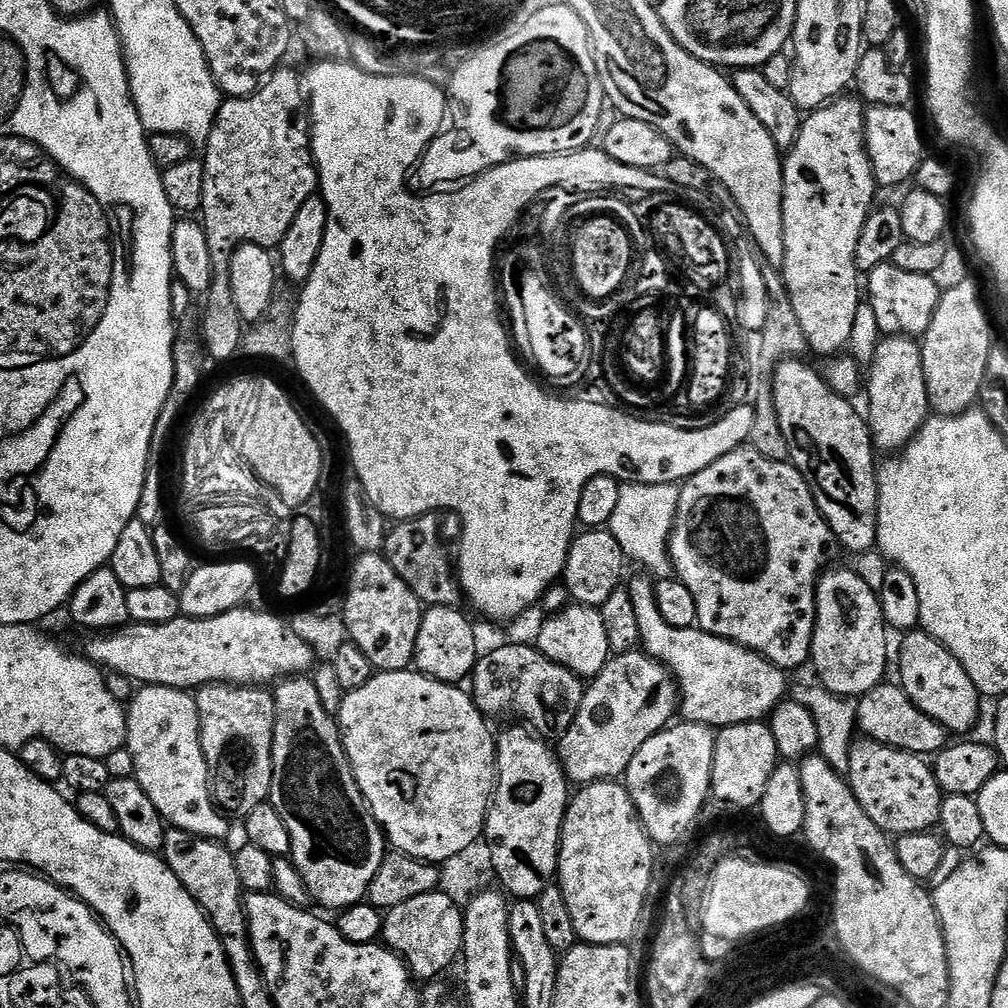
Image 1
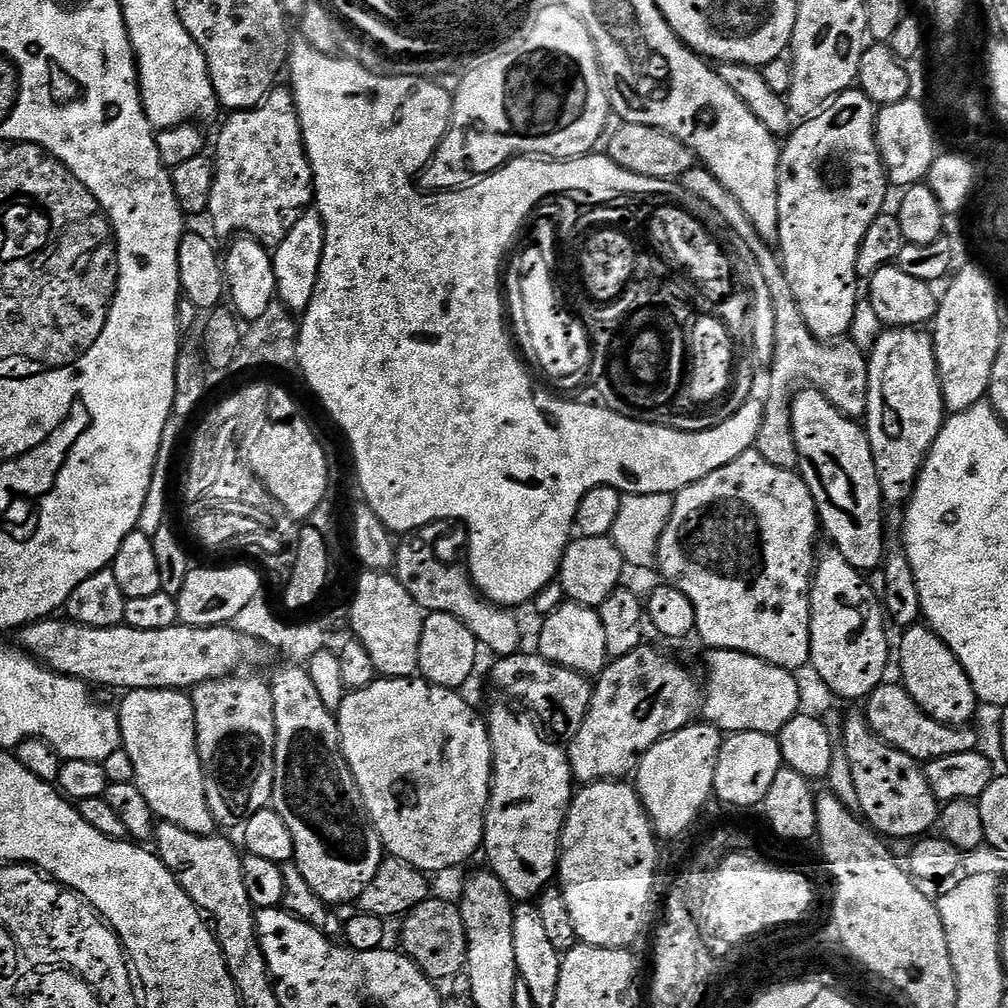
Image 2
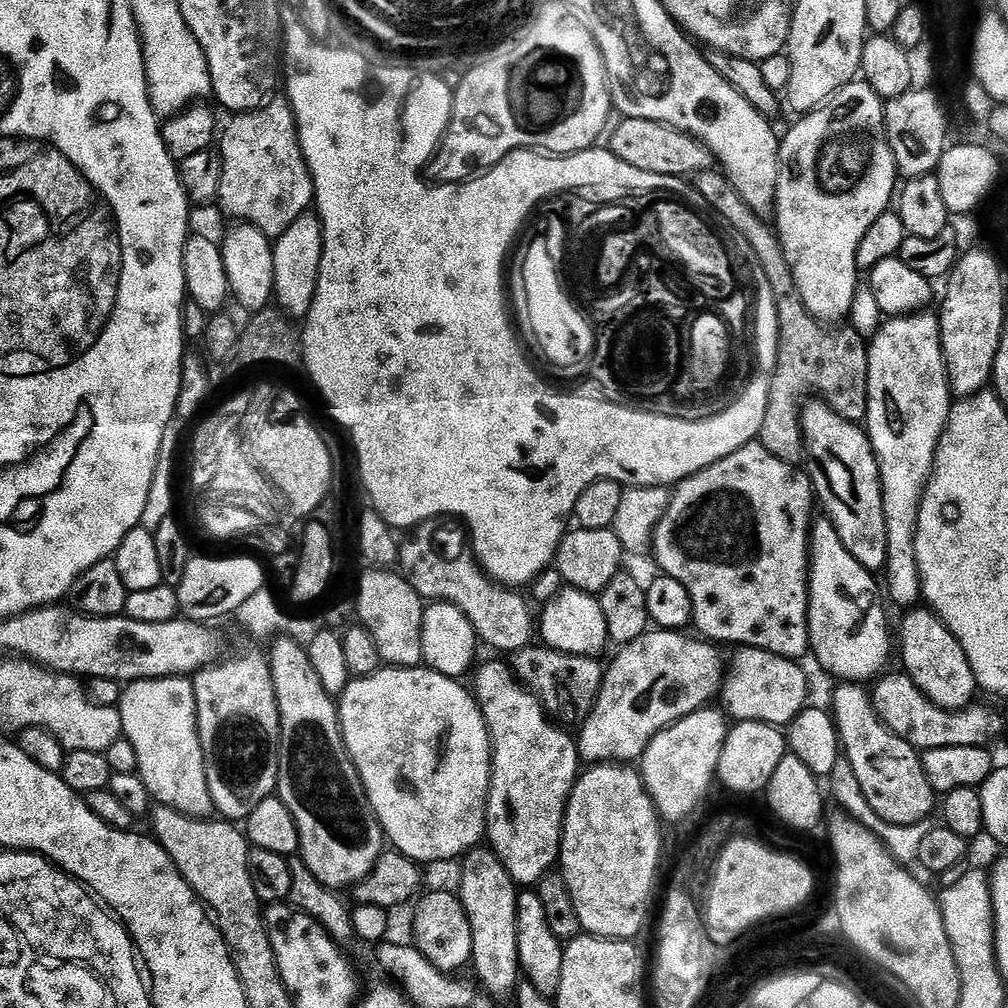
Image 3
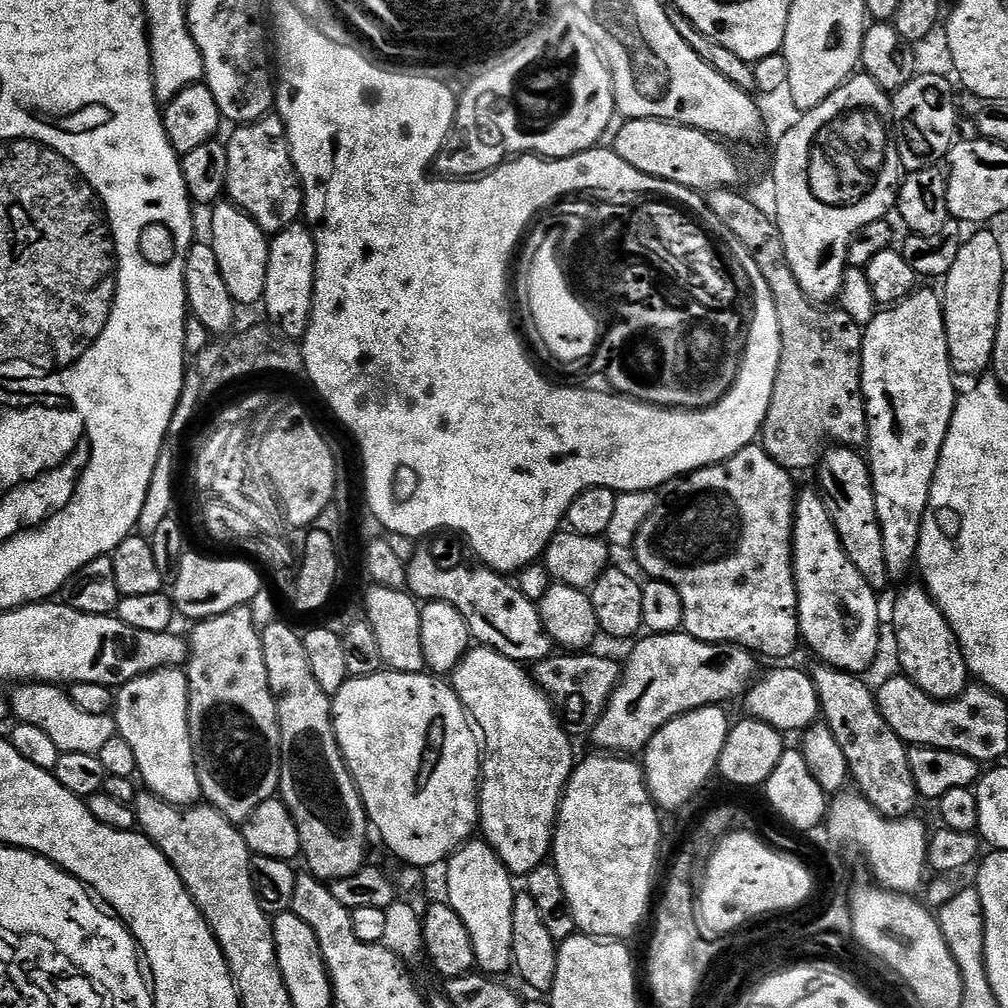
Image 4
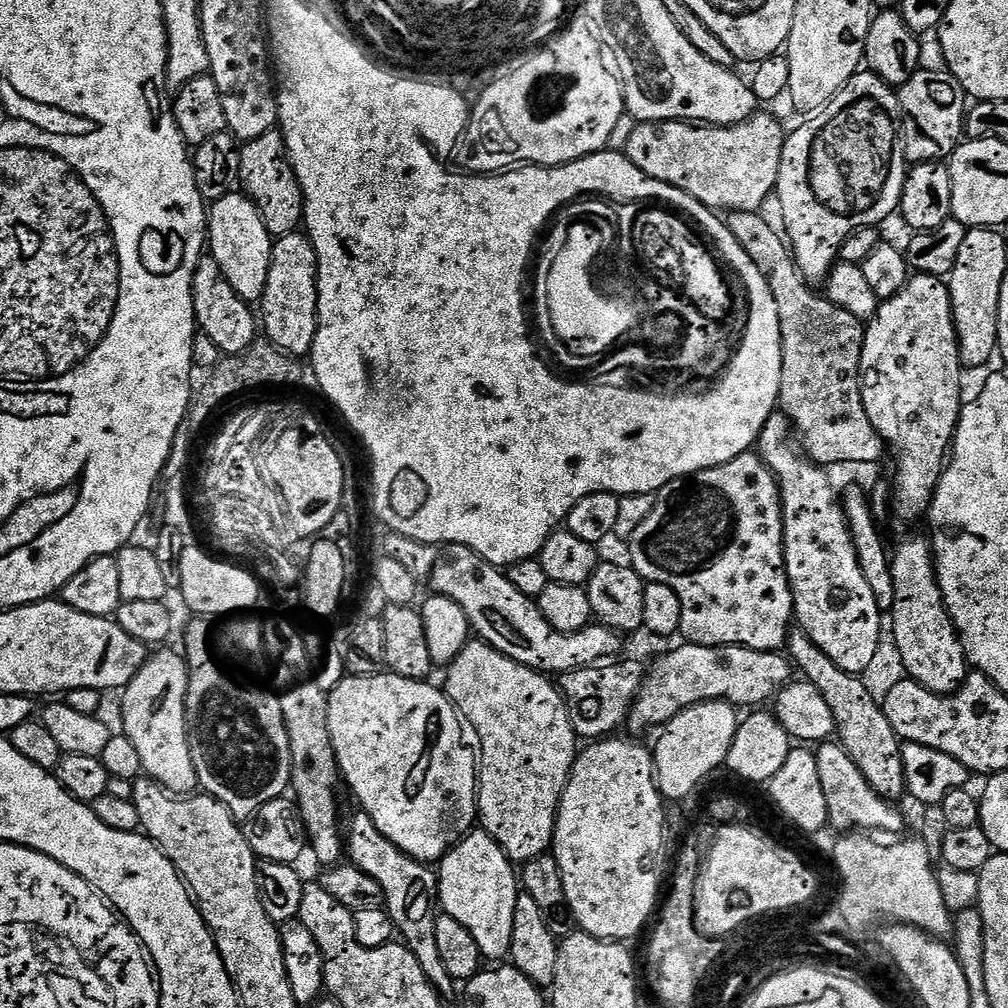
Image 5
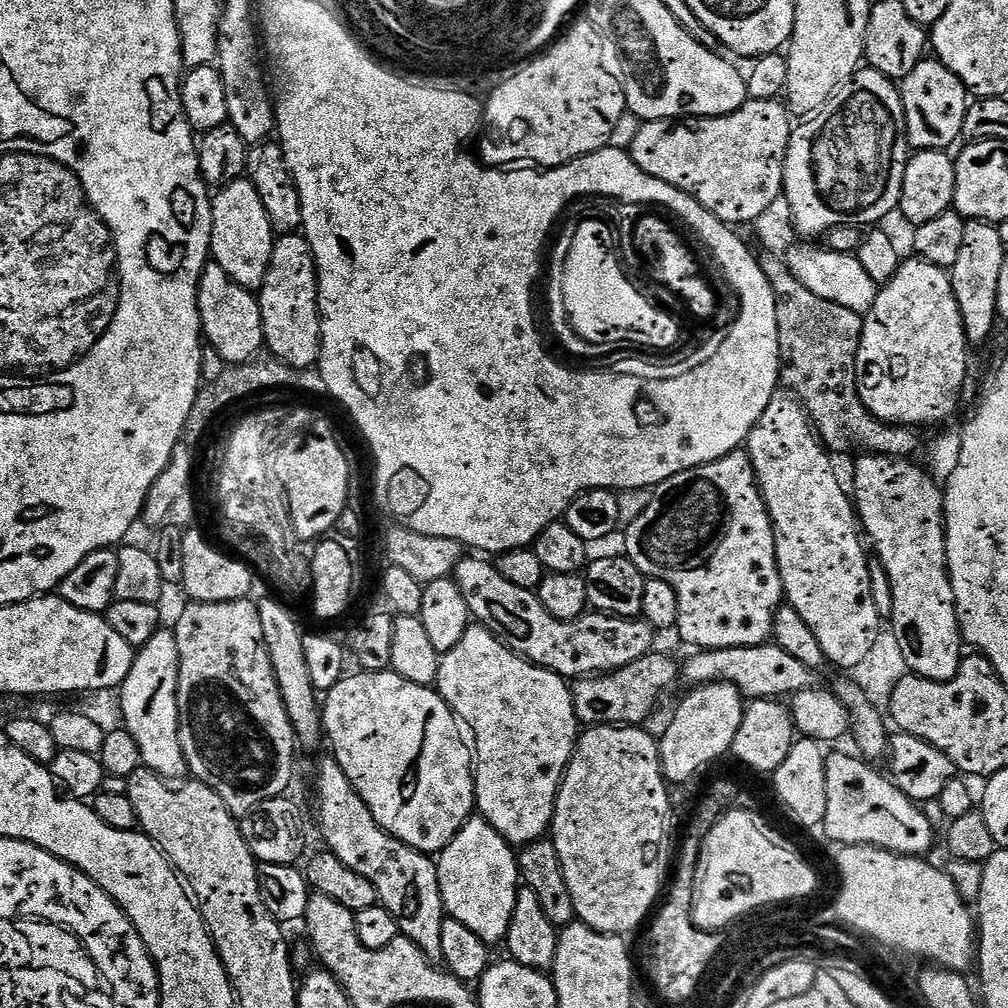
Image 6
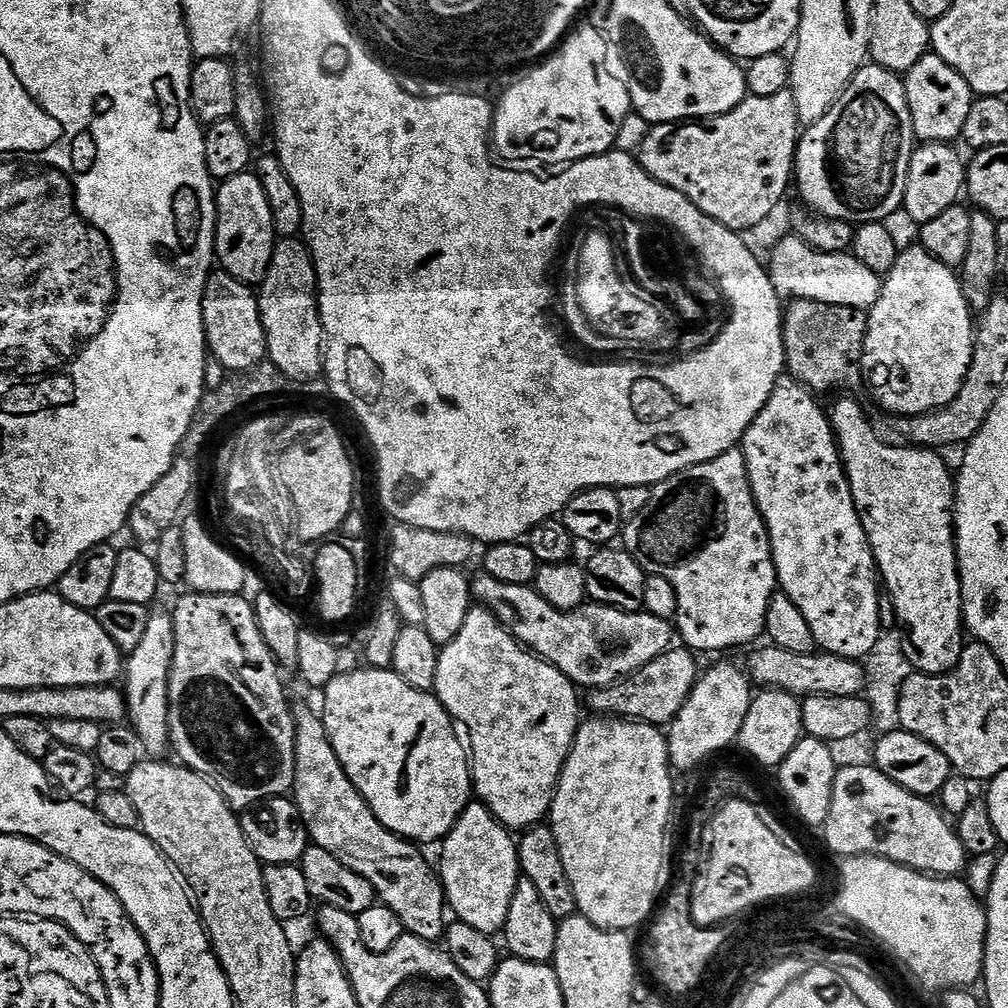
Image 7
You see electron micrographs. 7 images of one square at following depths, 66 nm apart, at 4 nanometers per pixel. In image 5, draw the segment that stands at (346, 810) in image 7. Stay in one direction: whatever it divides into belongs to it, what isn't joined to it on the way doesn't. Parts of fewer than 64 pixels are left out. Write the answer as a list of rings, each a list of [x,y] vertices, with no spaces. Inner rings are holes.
[[[362,810],[346,824],[346,856],[358,870],[370,874],[378,886],[382,886],[384,907],[387,908],[395,929],[402,932],[403,943],[418,960],[422,972],[435,990],[445,1000],[454,994],[456,982],[447,973],[442,958],[439,957],[438,942],[434,935],[434,926],[438,915],[438,876],[427,863],[407,856],[390,838],[383,836],[374,826],[374,822]]]

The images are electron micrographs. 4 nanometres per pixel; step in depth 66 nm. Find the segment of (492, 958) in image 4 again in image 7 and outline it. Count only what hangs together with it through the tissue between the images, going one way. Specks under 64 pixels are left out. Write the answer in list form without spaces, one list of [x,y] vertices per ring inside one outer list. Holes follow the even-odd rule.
[[[472,802],[469,803],[468,807],[464,809],[464,812],[458,818],[458,822],[456,825],[454,825],[452,831],[449,832],[442,841],[442,847],[444,847],[444,849],[442,849],[440,852],[440,868],[438,864],[438,875],[440,877],[441,884],[444,886],[444,894],[446,897],[447,907],[451,909],[451,911],[452,908],[454,911],[456,911],[455,919],[459,921],[459,923],[465,924],[466,926],[474,926],[474,930],[485,932],[487,936],[491,937],[495,937],[497,934],[503,933],[504,923],[506,922],[506,914],[510,910],[510,902],[514,898],[514,890],[516,889],[516,884],[522,878],[522,873],[520,870],[520,859],[516,853],[518,844],[514,839],[514,836],[512,840],[512,836],[513,833],[509,831],[509,829],[505,828],[499,820],[497,820],[495,814],[493,814],[493,812],[488,809],[485,804]]]

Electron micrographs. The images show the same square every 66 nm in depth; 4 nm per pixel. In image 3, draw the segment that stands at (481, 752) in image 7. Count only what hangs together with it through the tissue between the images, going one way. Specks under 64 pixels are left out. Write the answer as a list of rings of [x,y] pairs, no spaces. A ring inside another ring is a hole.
[[[492,660],[489,664],[482,664],[483,663],[481,663],[474,672],[474,677],[476,676],[474,695],[476,704],[480,707],[480,713],[484,715],[484,721],[488,727],[488,736],[492,740],[492,780],[488,784],[488,826],[486,829],[486,840],[490,845],[490,851],[500,859],[502,866],[506,866],[506,874],[510,874],[510,878],[515,884],[518,886],[535,886],[539,884],[543,876],[547,876],[549,872],[557,867],[560,858],[560,833],[564,831],[564,811],[568,808],[568,799],[572,793],[572,788],[576,785],[577,779],[582,772],[580,750],[577,741],[573,739],[573,737],[571,740],[571,738],[568,737],[571,735],[569,735],[563,727],[553,723],[548,713],[544,711],[544,707],[542,707],[535,696],[516,679],[511,667],[509,667],[507,663],[499,664],[498,661]]]

